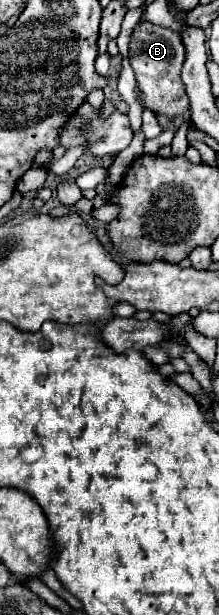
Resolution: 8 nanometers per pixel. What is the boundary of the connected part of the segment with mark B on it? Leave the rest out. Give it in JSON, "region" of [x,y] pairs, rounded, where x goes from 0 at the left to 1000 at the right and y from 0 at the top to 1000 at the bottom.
{"region":[[[630,37],[594,67],[594,89],[630,141],[648,145],[667,174],[685,180],[758,190],[813,190],[868,180],[868,164],[840,148],[840,135],[822,128],[822,109],[840,102],[840,70],[822,70],[813,54],[776,50],[767,44]]]}

